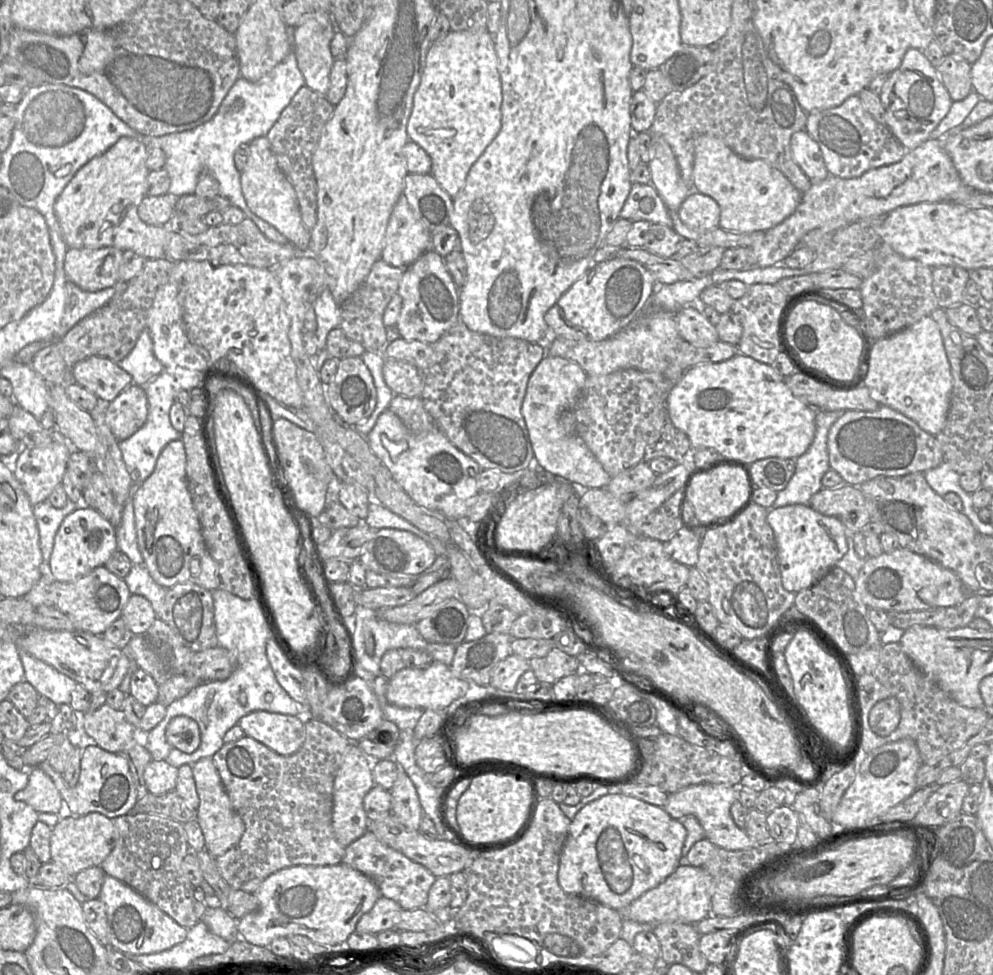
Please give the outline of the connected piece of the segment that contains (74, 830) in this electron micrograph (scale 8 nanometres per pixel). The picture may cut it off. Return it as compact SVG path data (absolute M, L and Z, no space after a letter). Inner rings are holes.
M91 812L83 816L61 817L52 828L51 861L73 878L84 869L100 866L114 848L117 839L118 832L112 820L101 813Z

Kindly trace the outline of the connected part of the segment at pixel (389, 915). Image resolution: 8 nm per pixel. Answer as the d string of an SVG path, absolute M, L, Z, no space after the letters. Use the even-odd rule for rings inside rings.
M380 896L370 911L363 914L356 925L356 931L374 935L394 928L394 917L402 907L389 898Z

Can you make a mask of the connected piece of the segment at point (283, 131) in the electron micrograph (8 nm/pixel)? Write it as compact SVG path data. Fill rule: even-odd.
M305 85L297 91L266 136L279 168L295 190L302 222L309 231L317 222L317 185L312 158L334 108L335 106L326 99L326 96L318 94Z

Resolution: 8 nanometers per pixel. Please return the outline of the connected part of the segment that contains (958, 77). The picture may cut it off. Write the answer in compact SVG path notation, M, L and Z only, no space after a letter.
M944 55L942 62L935 69L952 101L963 100L972 91L971 64L963 58L955 55Z

